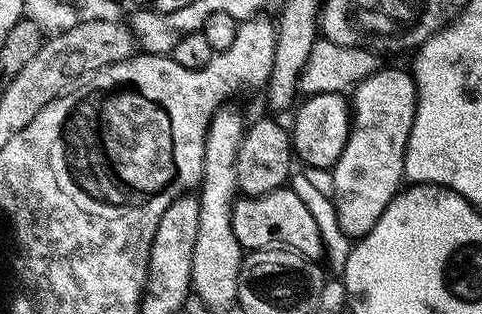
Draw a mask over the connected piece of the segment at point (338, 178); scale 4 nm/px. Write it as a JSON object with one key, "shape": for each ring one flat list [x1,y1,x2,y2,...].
{"shape":[[378,68,376,73,372,73,367,79,363,79,357,83,352,90,351,95,351,128,349,138,343,147,343,153,339,155,339,159,333,164,331,176,333,176,333,189,331,188,331,200,334,209,337,210,337,222,341,224,341,232,350,239,360,239,367,235,367,231,371,231,371,227,375,227,375,223,379,223,379,215,383,215,385,208,391,203,391,199,396,197,403,185,405,176,405,148,407,147,407,139,411,135,411,127,415,119,415,111,417,110,417,84,413,81,412,72,401,69,385,69]]}

